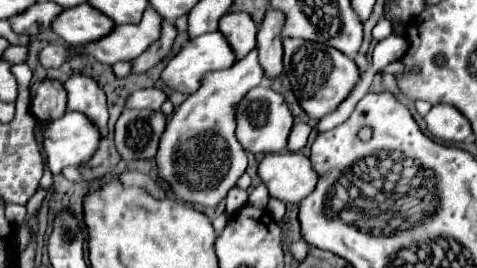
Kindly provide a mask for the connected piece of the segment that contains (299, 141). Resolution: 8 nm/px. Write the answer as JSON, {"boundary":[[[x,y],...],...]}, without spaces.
{"boundary":[[[304,122],[294,124],[292,134],[290,134],[290,138],[288,138],[288,150],[290,150],[290,152],[302,150],[302,148],[306,146],[306,140],[308,140],[308,136],[310,136],[310,130],[312,130],[312,128],[310,128],[308,124],[304,124]]]}

